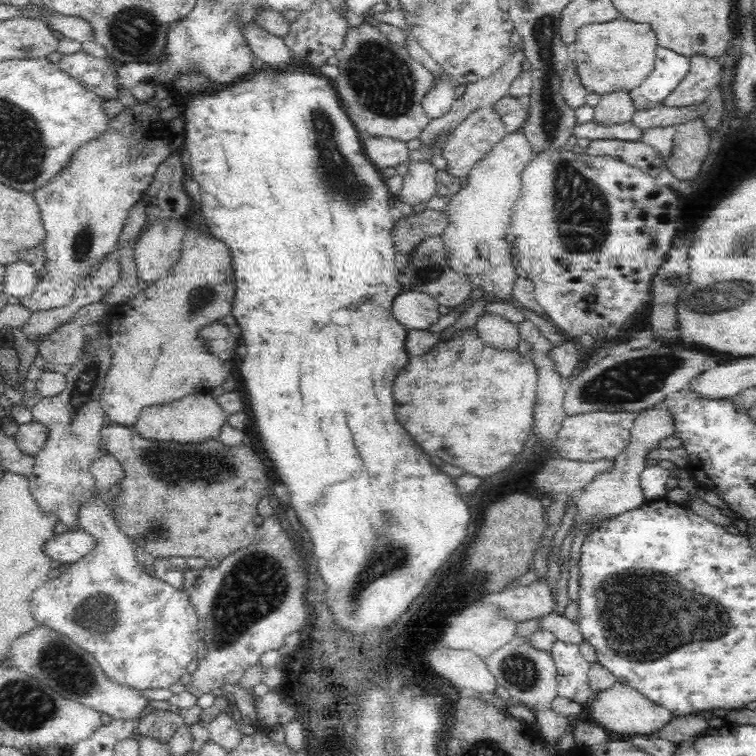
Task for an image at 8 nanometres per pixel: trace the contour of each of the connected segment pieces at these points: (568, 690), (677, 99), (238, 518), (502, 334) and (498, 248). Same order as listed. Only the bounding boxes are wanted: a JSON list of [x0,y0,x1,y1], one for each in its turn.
[[551,640,591,702],[655,52,722,108],[99,424,271,562],[474,316,520,351],[439,131,563,348]]

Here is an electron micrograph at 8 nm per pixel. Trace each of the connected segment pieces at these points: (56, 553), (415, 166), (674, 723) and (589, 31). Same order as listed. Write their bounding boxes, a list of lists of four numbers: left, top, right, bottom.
[[45,528,98,565],[400,158,438,206],[656,714,710,744],[575,18,657,94]]

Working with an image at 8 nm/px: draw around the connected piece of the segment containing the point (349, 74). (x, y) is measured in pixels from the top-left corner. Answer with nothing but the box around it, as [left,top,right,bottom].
[335,23,440,143]

